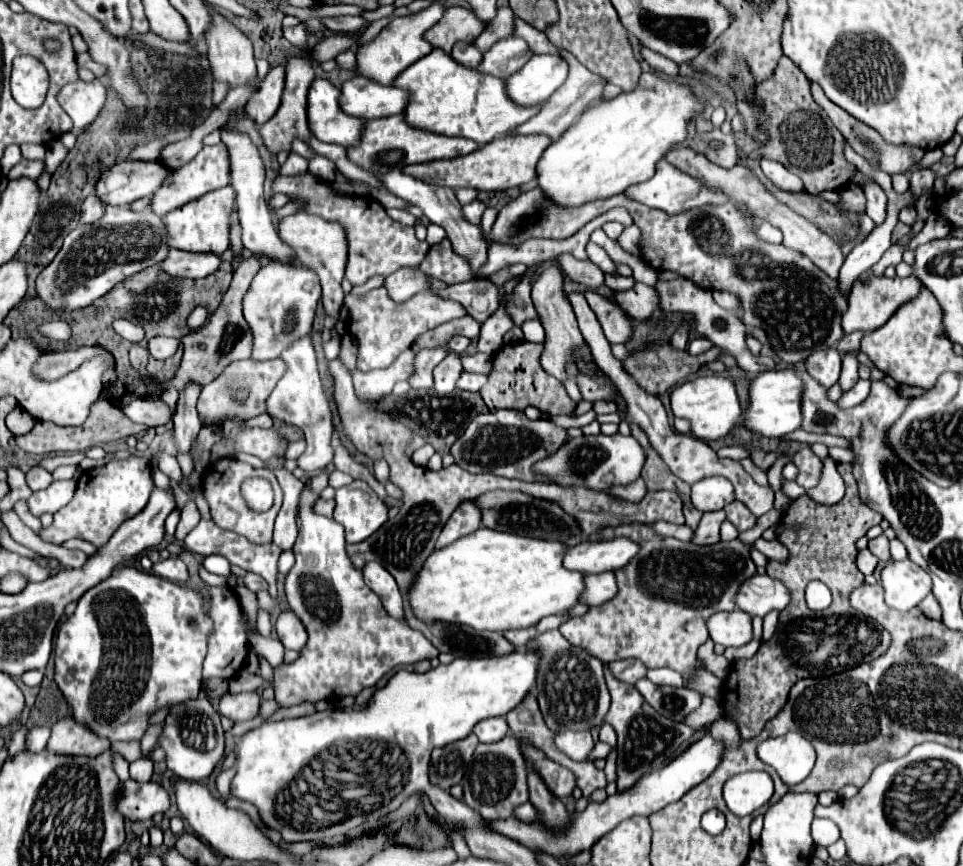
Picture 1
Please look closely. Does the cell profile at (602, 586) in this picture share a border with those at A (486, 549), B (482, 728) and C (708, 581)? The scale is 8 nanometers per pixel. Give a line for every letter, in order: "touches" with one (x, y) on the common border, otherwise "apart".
A: touches (582, 589)
B: apart
C: touches (612, 597)

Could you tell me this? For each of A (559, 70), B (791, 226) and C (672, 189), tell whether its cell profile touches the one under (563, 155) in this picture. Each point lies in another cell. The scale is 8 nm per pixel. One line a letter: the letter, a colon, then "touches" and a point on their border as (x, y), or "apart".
A: apart
B: touches (668, 151)
C: touches (646, 179)

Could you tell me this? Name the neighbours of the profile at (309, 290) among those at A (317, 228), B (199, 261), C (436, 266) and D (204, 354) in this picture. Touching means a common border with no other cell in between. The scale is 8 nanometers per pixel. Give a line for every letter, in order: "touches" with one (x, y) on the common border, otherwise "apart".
A: touches (315, 273)
B: apart
C: apart
D: touches (243, 312)

